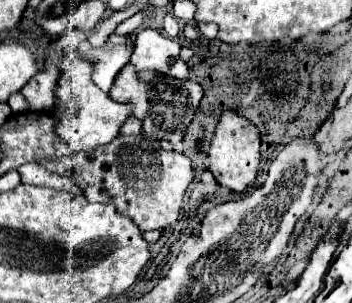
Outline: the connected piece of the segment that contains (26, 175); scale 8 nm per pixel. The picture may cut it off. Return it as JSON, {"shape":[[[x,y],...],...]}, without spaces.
{"shape":[[[25,163],[23,167],[17,169],[21,175],[21,183],[27,185],[35,185],[35,187],[49,187],[55,191],[65,191],[71,195],[81,195],[83,191],[71,183],[71,179],[61,177],[57,173],[51,173],[49,169],[45,169],[41,163]]]}

